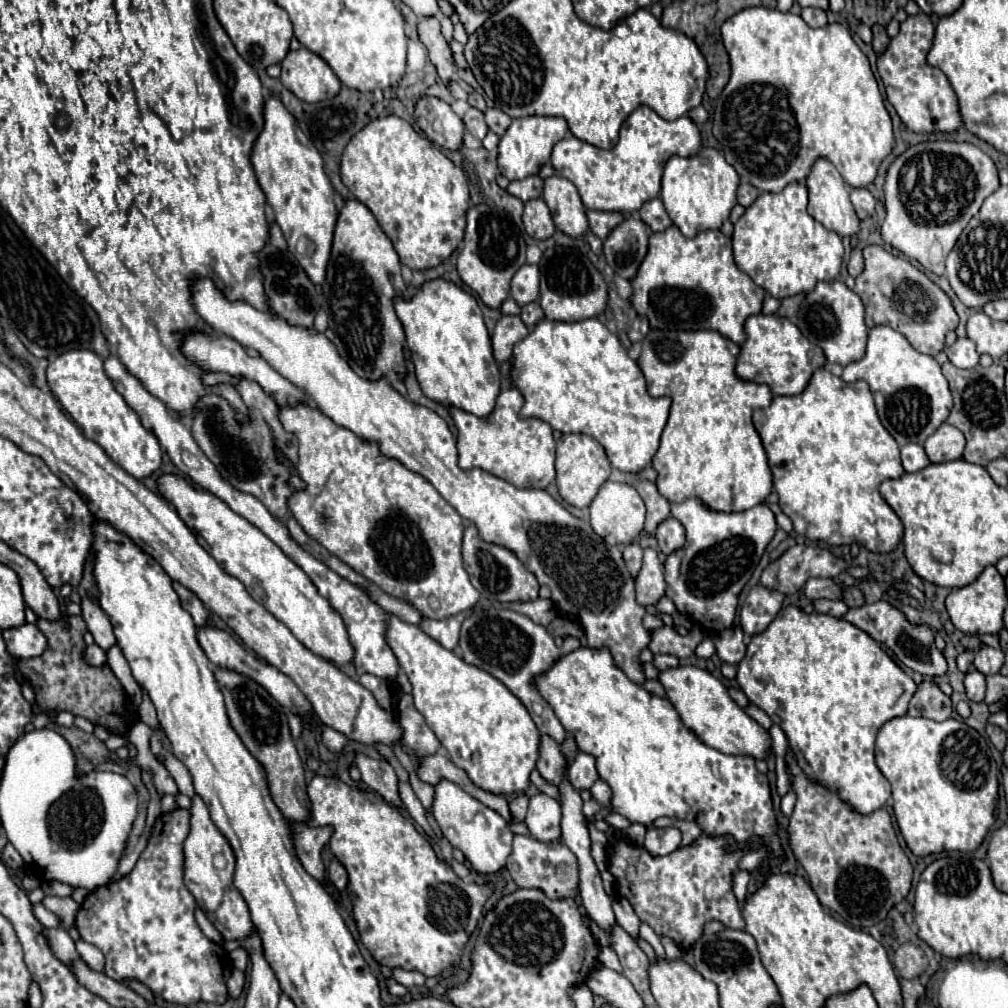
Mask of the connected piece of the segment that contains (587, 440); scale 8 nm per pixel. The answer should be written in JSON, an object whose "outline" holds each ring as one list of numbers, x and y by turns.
{"outline":[[562,434,556,446,556,486,562,500,576,508,588,508,598,488,610,476,610,462,604,448,586,434]]}

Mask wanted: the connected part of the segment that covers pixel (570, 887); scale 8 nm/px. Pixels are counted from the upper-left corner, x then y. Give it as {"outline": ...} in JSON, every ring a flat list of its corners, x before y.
{"outline":[[514,836,512,854,508,856,506,870,518,888,542,890,552,900,574,898,578,894,578,860,564,842,538,842,530,836]]}

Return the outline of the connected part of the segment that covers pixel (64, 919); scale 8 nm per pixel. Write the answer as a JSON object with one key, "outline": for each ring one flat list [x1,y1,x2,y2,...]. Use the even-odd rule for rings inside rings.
{"outline":[[46,896,46,898,44,898,44,906,60,918,60,926,62,926,64,930,70,930,70,928,74,926,74,918,76,918,76,912,78,912,78,908,80,908,78,902,74,902,72,898]]}

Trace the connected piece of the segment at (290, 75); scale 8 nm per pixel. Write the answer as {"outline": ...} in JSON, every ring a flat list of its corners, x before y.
{"outline":[[308,48,290,50,282,60,282,84,304,102,320,102,340,92,334,70]]}

